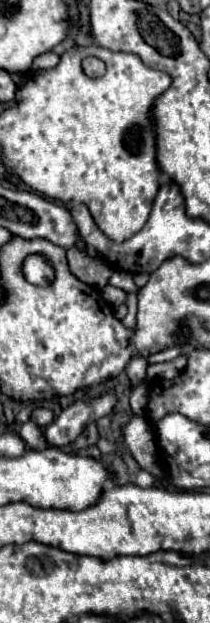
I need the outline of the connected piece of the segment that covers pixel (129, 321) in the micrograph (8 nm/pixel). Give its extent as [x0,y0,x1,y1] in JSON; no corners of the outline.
[122,293,136,329]

